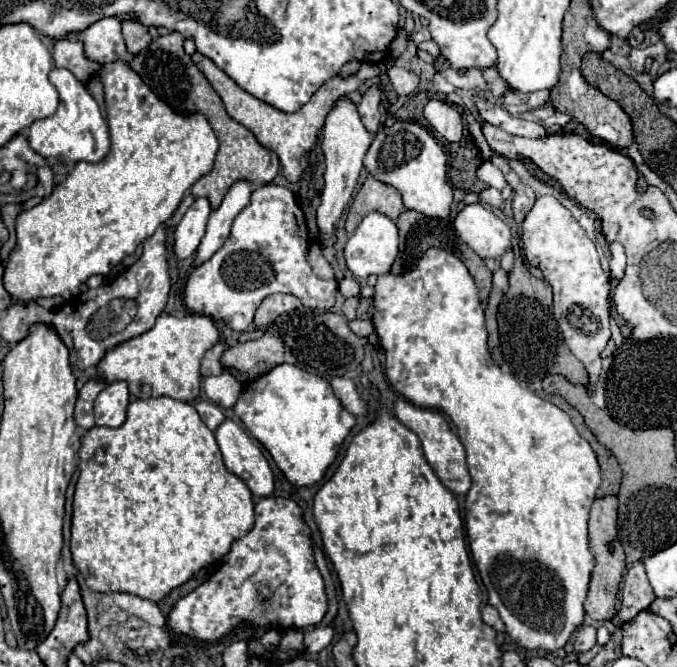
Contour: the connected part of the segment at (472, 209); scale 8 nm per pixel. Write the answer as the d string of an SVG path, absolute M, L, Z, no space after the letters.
M480 202L468 204L458 212L454 230L480 258L500 260L512 248L508 224Z

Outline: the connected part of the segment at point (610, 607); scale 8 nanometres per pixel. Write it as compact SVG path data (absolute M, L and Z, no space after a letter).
M604 496L604 498L596 498L592 512L590 512L590 522L588 522L588 530L590 530L590 550L596 558L596 566L592 570L592 580L590 580L590 590L588 590L588 598L586 598L586 614L592 620L598 622L608 622L616 616L616 608L614 608L614 600L620 588L620 580L626 568L626 560L624 560L624 550L622 544L616 540L616 520L618 520L618 498L616 496Z

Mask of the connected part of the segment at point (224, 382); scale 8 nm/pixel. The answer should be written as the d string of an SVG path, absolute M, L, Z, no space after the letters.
M222 372L220 376L210 376L203 380L203 391L214 404L232 408L242 392L242 386L230 372Z

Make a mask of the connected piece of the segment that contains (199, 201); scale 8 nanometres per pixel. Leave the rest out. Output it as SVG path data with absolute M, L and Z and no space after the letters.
M196 198L194 204L188 208L188 212L184 214L184 218L174 230L174 256L178 260L190 258L196 252L206 232L206 220L210 212L212 210L206 198Z

